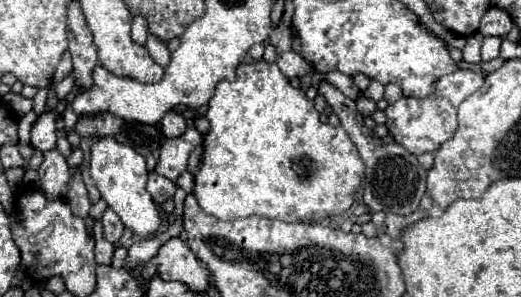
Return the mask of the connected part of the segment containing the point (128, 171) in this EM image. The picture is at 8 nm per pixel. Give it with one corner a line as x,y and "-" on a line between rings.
111,137
99,139
91,149
91,179
97,185
101,197
107,201
107,205
121,217
123,225
131,229
133,233
147,237
153,235
161,225
159,207
153,201
153,197
147,193
147,167
145,157
137,153
133,147
121,145

